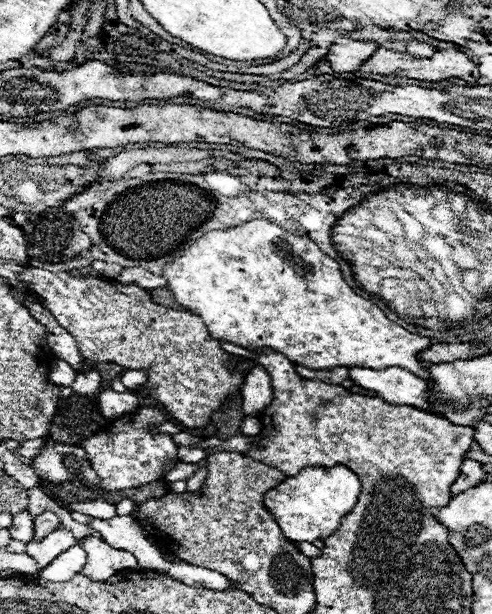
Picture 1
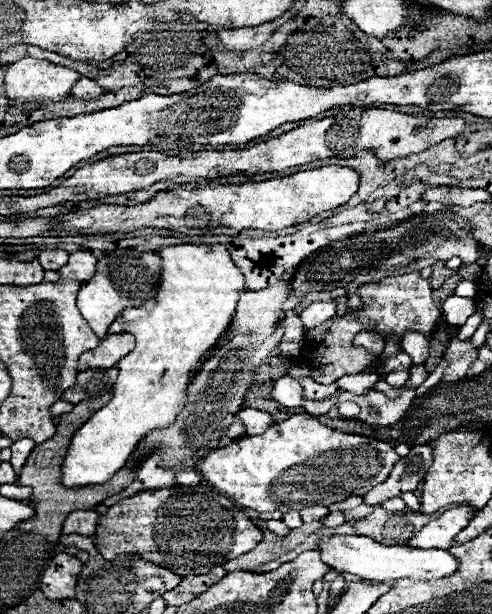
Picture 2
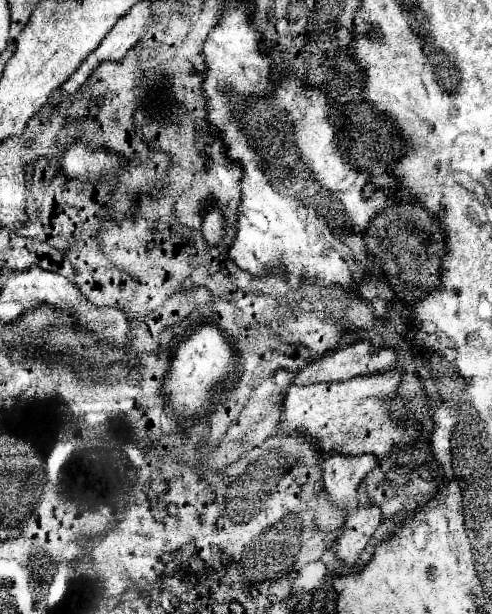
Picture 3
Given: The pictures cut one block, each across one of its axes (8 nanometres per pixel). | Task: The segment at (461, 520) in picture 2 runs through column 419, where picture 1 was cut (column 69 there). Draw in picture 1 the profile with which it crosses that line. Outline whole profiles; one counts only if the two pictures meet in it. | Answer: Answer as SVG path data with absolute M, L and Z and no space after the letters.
M58 528L58 530L54 530L54 532L50 532L44 540L26 544L26 554L36 560L38 572L40 572L40 570L44 570L46 564L50 564L58 554L62 554L62 550L68 550L68 548L74 546L76 542L78 542L78 540L76 540L66 528Z

